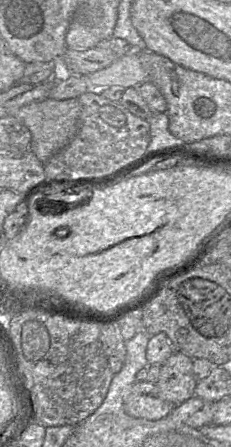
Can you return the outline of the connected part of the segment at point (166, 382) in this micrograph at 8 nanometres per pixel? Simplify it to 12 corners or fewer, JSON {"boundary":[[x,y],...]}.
{"boundary":[[174,351],[156,385],[178,405],[195,396],[193,359]]}

